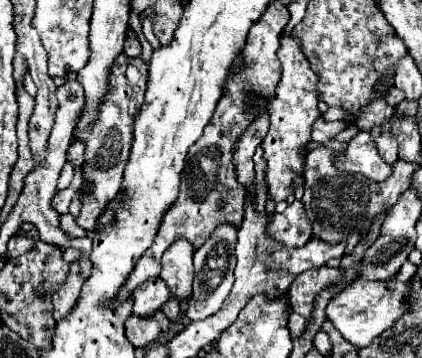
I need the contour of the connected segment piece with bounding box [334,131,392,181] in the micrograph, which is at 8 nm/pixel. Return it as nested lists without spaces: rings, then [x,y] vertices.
[[[360,131],[356,137],[352,137],[346,153],[338,157],[334,165],[344,171],[360,173],[372,181],[384,181],[392,173],[392,167],[386,165],[378,155],[376,143],[372,141],[368,131]]]

